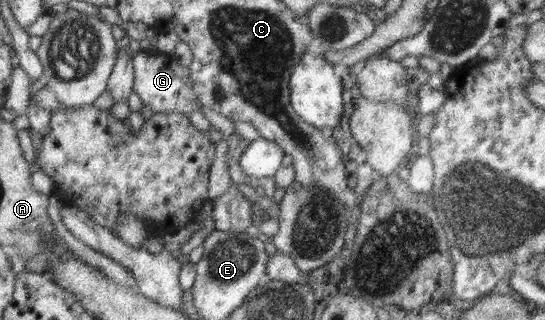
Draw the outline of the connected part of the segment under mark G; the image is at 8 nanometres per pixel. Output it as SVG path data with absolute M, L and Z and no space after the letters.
M139 50L134 63L134 86L133 90L145 105L149 105L154 113L182 113L189 117L193 111L201 111L204 108L199 103L192 88L192 81L189 75L190 69L182 66L173 53L160 53Z

